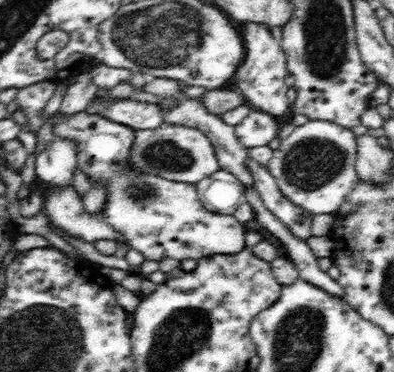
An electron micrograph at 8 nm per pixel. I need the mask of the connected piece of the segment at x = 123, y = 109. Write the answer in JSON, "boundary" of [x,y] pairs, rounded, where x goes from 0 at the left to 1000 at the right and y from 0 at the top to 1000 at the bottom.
{"boundary":[[[338,266],[287,272],[251,309],[340,349],[396,347],[411,331],[421,331],[404,280]]]}

